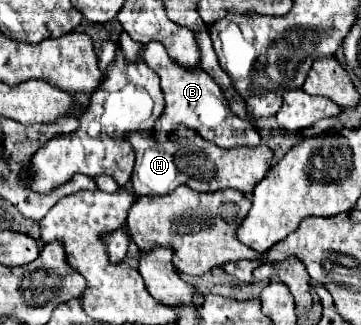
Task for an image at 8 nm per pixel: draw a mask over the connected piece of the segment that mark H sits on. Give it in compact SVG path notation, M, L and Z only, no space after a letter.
M178 125L176 129L170 131L166 143L156 143L154 141L154 129L142 129L138 133L128 133L126 139L132 143L132 149L136 153L136 165L132 173L132 187L136 195L164 195L172 193L178 185L188 185L196 191L202 193L212 193L218 189L238 189L242 193L252 193L256 183L268 173L270 161L272 161L272 151L268 145L256 145L256 147L232 147L232 149L222 149L206 139L200 137L200 133L188 129L186 125Z

